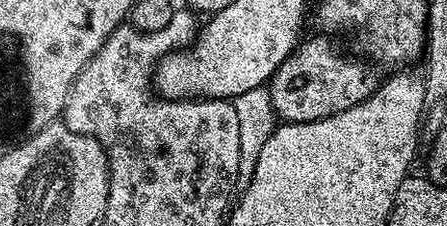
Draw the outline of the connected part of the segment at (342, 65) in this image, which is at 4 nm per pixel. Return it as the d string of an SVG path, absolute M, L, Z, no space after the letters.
M318 35L312 40L304 39L298 49L285 58L285 62L281 62L281 66L277 66L271 75L269 91L273 110L280 121L300 124L341 114L341 110L364 104L381 83L381 76L374 72L374 67L368 66L362 59L359 61L346 56L341 49L335 48L330 35Z

